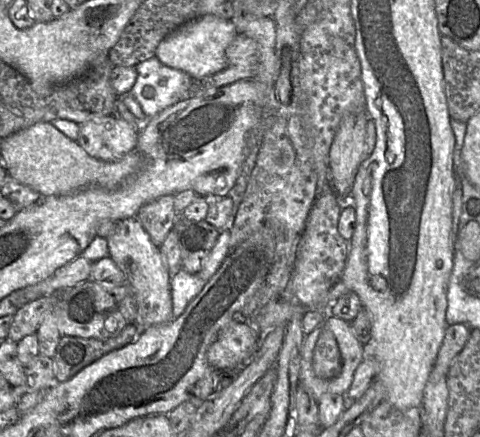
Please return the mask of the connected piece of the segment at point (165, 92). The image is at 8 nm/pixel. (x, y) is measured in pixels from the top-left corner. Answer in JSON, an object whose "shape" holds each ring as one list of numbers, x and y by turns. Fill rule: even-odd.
{"shape":[[156,57,135,66,136,81,130,94,149,119,179,102,190,87,190,76,163,65]]}

